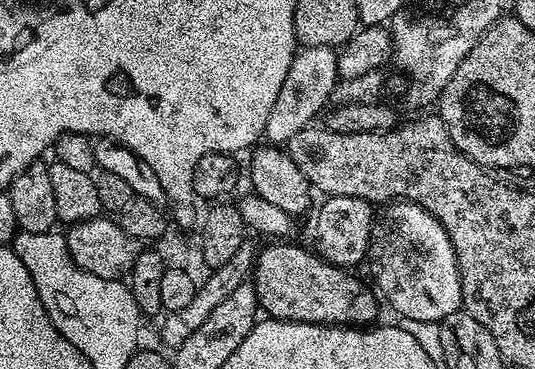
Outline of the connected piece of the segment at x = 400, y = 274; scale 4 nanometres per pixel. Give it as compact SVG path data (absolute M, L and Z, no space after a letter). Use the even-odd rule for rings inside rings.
M394 201L383 211L386 212L377 216L368 252L370 271L374 274L372 283L381 298L390 302L396 314L414 323L438 325L452 313L463 310L460 269L444 225L428 209L415 203Z

